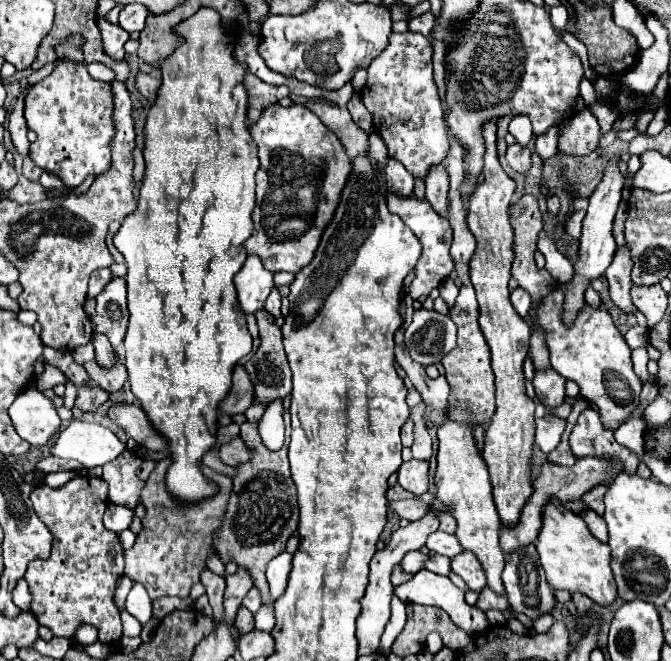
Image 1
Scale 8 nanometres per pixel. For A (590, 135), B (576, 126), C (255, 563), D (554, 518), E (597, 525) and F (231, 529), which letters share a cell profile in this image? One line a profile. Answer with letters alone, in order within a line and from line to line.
A B
C F
D
E

